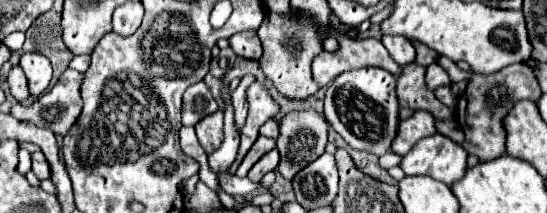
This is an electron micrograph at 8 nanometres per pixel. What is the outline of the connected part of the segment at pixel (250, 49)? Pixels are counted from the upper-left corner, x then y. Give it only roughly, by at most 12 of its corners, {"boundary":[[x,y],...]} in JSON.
{"boundary":[[239,32],[229,38],[237,56],[261,58],[257,32]]}

